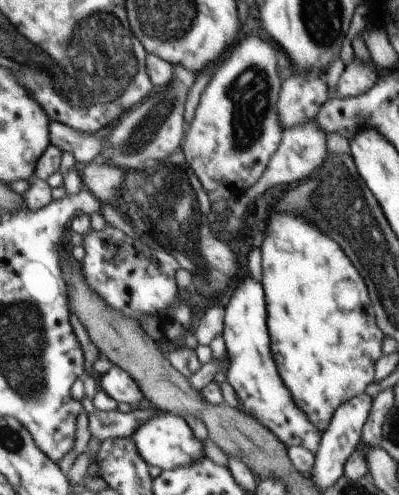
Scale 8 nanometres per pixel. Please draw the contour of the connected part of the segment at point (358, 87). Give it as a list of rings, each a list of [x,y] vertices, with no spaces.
[[[353,58],[353,62],[345,65],[339,82],[337,82],[337,96],[339,98],[355,97],[363,92],[367,92],[369,88],[373,88],[375,84],[379,82],[380,75],[377,70],[375,70],[376,65],[373,64],[373,68],[369,68],[367,64],[359,62]]]

